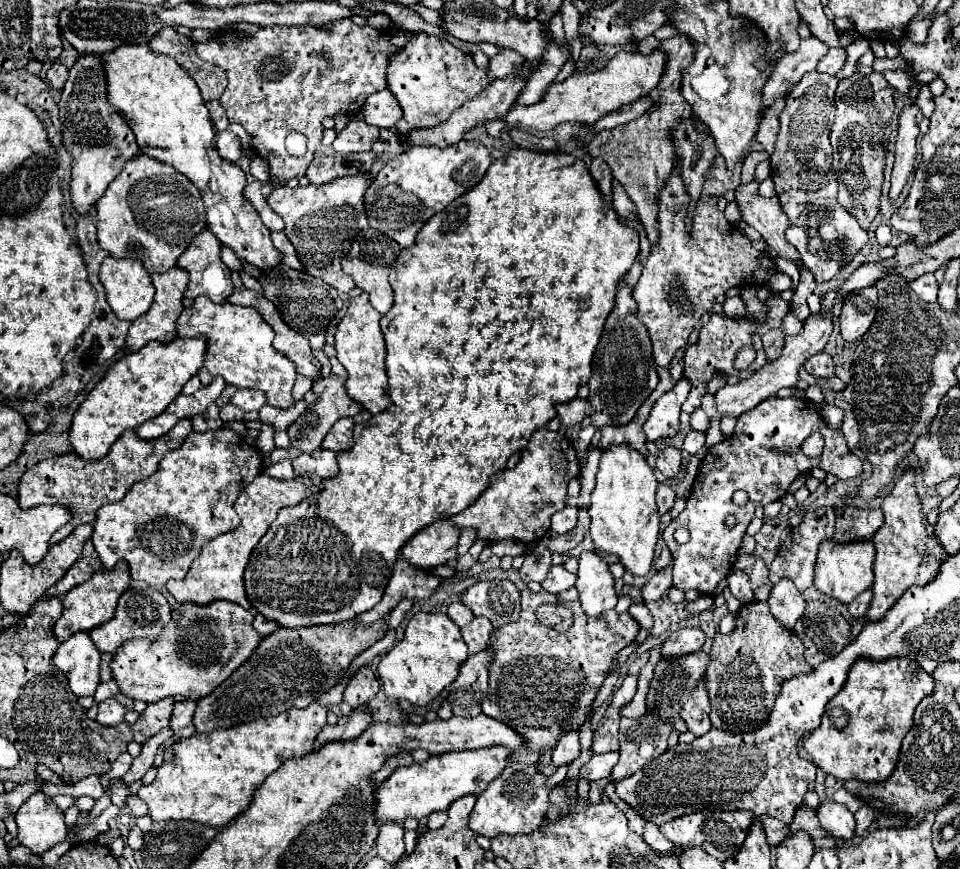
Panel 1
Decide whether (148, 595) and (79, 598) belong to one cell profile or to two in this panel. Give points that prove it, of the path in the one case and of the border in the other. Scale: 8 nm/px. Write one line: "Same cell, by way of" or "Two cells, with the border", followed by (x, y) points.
Two cells, with the border (89, 633), (93, 628), (108, 622), (114, 616), (117, 602), (121, 594), (129, 588), (132, 580)

